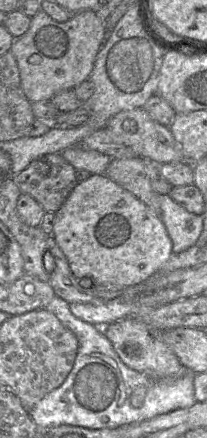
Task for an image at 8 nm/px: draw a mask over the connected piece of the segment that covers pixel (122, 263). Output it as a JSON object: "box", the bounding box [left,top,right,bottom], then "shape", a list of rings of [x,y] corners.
{"box":[52,174,173,290],"shape":[[[91,174],[76,184],[55,212],[52,236],[84,289],[91,289],[92,283],[106,290],[134,287],[157,273],[173,253],[163,222],[105,174]]]}

